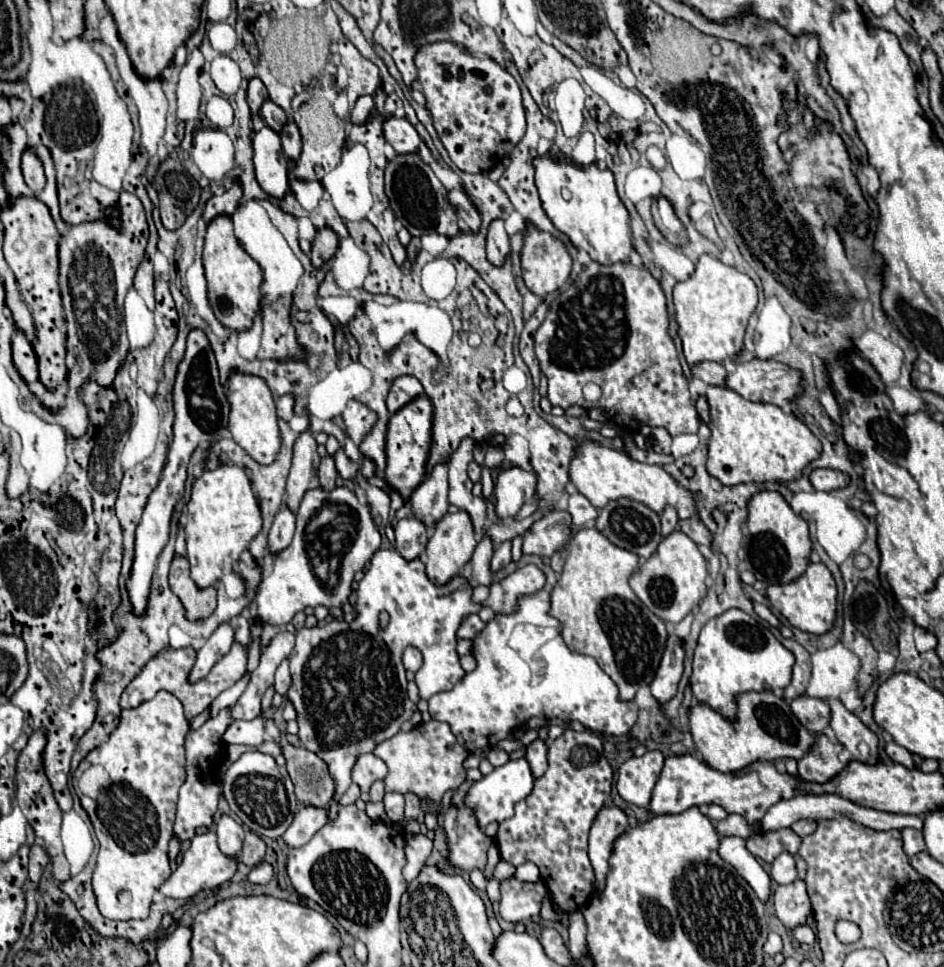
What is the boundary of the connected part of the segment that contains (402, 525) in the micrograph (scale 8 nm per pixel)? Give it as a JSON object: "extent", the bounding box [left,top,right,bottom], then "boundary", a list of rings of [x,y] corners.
{"extent":[396,518,428,560],"boundary":[[[402,518],[396,524],[396,550],[406,558],[406,560],[414,560],[418,558],[428,542],[428,526],[416,518]]]}

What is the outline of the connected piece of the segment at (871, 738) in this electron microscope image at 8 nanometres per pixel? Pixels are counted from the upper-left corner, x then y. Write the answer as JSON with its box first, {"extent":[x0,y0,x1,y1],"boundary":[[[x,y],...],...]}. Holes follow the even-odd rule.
{"extent":[826,698,878,764],"boundary":[[[828,698],[826,702],[830,706],[830,728],[834,730],[838,742],[846,750],[850,750],[854,760],[868,762],[868,764],[878,762],[876,734],[868,726],[864,726],[858,716],[854,716],[850,710],[846,710],[846,706],[840,700]],[[862,746],[866,750],[862,750]]]}

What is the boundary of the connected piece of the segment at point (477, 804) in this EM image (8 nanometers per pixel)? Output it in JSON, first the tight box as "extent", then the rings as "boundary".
{"extent":[466,758,534,828],"boundary":[[[526,758],[508,760],[504,766],[494,768],[492,774],[484,776],[482,780],[474,782],[466,796],[466,806],[470,806],[476,812],[480,828],[486,828],[490,822],[504,822],[506,818],[514,816],[514,804],[524,800],[534,786],[534,776],[530,770],[530,764]]]}

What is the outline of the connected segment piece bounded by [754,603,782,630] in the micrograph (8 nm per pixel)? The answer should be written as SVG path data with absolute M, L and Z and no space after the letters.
M755 603L754 610L760 618L769 622L771 626L780 630L782 624L767 606Z

